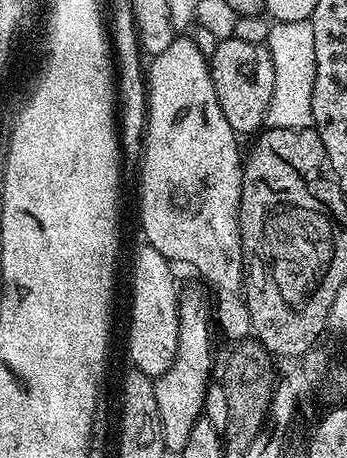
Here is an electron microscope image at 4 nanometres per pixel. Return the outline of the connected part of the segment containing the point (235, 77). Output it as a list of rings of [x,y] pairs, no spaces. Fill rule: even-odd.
[[[234,38],[220,41],[216,45],[213,56],[208,57],[209,73],[215,86],[215,94],[219,98],[219,106],[223,118],[238,134],[256,133],[265,124],[268,104],[271,102],[275,88],[275,68],[265,44],[243,42]]]

